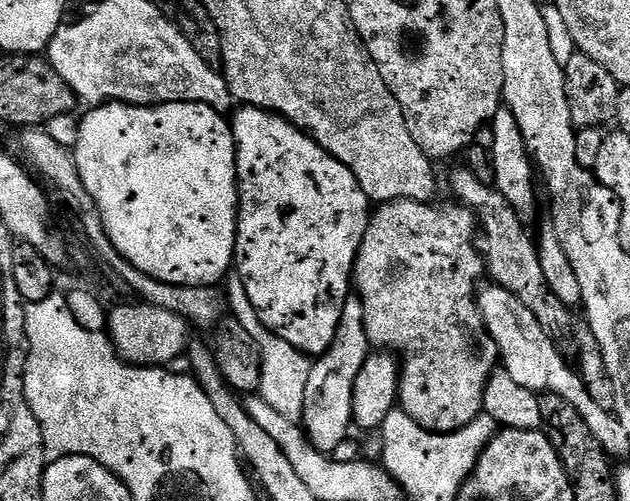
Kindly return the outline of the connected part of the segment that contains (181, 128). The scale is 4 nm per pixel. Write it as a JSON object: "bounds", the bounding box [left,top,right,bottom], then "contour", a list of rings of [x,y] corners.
{"bounds":[72,101,238,287],"contour":[[[187,101],[167,105],[103,103],[89,111],[91,113],[86,118],[83,116],[78,122],[80,139],[76,139],[72,152],[76,167],[80,171],[80,179],[84,179],[84,187],[88,187],[88,195],[92,195],[100,211],[104,231],[108,231],[108,239],[112,239],[112,247],[116,247],[116,251],[120,251],[120,255],[124,255],[124,259],[128,259],[132,267],[144,271],[144,275],[152,275],[152,279],[160,279],[160,283],[180,287],[217,286],[231,272],[238,230],[238,168],[231,122],[212,107]]]}

